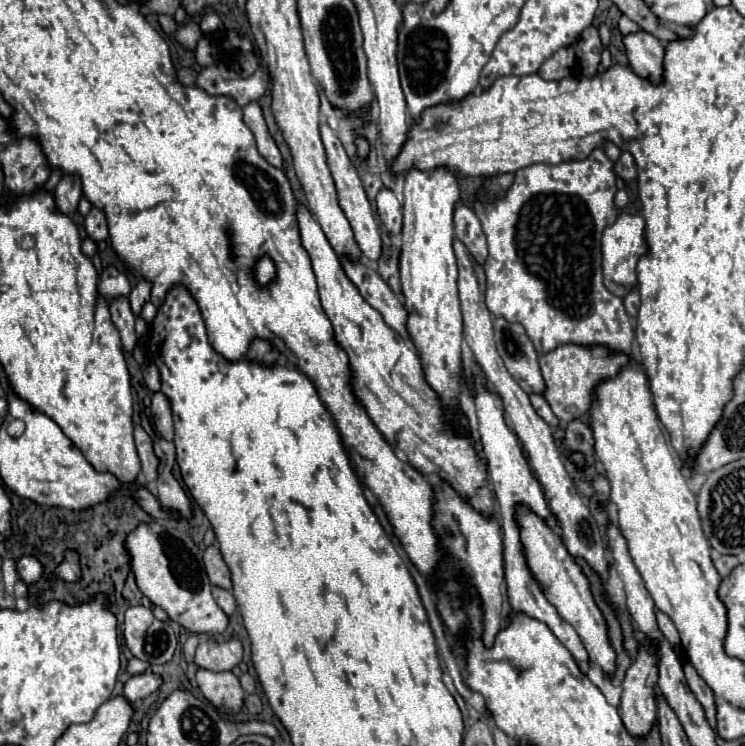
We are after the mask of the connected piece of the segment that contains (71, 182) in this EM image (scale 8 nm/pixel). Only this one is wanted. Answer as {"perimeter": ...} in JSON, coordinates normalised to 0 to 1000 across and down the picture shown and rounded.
{"perimeter":[[[86,236],[81,241],[81,247],[72,255],[72,273],[75,282],[83,287],[94,287],[105,279],[105,268],[110,265],[110,255],[107,255],[107,239],[102,236]]]}

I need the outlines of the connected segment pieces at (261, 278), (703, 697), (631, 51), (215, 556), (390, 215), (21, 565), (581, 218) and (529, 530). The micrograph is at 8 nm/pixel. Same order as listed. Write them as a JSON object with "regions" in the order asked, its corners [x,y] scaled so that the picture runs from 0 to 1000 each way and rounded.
{"regions":[[[[360,343],[349,346],[346,354],[344,354],[344,359],[341,359],[341,367],[344,367],[344,375],[346,375],[349,381],[360,381],[360,378],[370,370],[368,351],[365,351]]],[[[918,887],[918,903],[921,903],[921,912],[923,912],[926,925],[932,928],[932,933],[937,936],[937,941],[945,946],[948,962],[950,962],[953,973],[961,976],[961,968],[958,968],[958,952],[961,952],[961,949],[958,949],[958,941],[961,941],[961,936],[958,936],[956,925],[953,925],[950,917],[934,903],[934,898],[929,895],[926,887]]],[[[859,38],[856,43],[838,48],[838,64],[843,83],[854,94],[854,99],[859,99],[862,105],[875,105],[875,110],[886,105],[891,83],[891,62],[881,48]]],[[[290,729],[277,735],[274,756],[277,756],[277,769],[279,769],[279,775],[287,786],[295,786],[295,788],[303,788],[303,791],[311,788],[309,764],[306,764],[306,759],[303,759],[303,753],[301,753],[301,748],[298,748]]],[[[513,252],[505,263],[505,276],[510,295],[523,316],[537,314],[540,308],[540,276],[523,252]]],[[[27,745],[21,751],[21,767],[24,767],[24,775],[35,786],[43,786],[43,783],[48,783],[56,775],[59,759],[54,756],[54,751],[48,745]]],[[[800,198],[787,214],[754,220],[714,220],[693,231],[690,247],[668,268],[639,271],[639,290],[655,319],[652,362],[652,410],[663,426],[695,432],[719,464],[722,475],[733,475],[754,461],[811,461],[819,469],[846,475],[851,442],[838,416],[835,399],[824,397],[808,381],[805,357],[805,314],[827,298],[830,279],[824,276],[827,233],[821,214],[808,198]]],[[[693,678],[693,700],[698,708],[698,727],[703,735],[706,756],[725,783],[733,804],[749,818],[752,828],[760,831],[779,853],[784,869],[789,871],[789,882],[795,890],[803,890],[811,901],[811,906],[821,909],[827,901],[827,874],[816,858],[816,839],[813,831],[805,820],[805,815],[797,807],[795,791],[792,791],[792,777],[781,767],[781,761],[773,756],[770,745],[762,743],[754,721],[736,705],[730,694],[717,689],[706,678]]]]}

